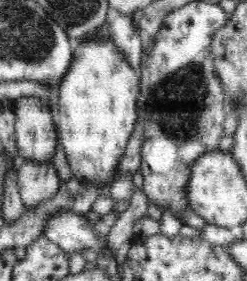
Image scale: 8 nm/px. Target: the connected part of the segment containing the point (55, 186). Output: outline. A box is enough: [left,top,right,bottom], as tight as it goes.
[17,160,61,209]

